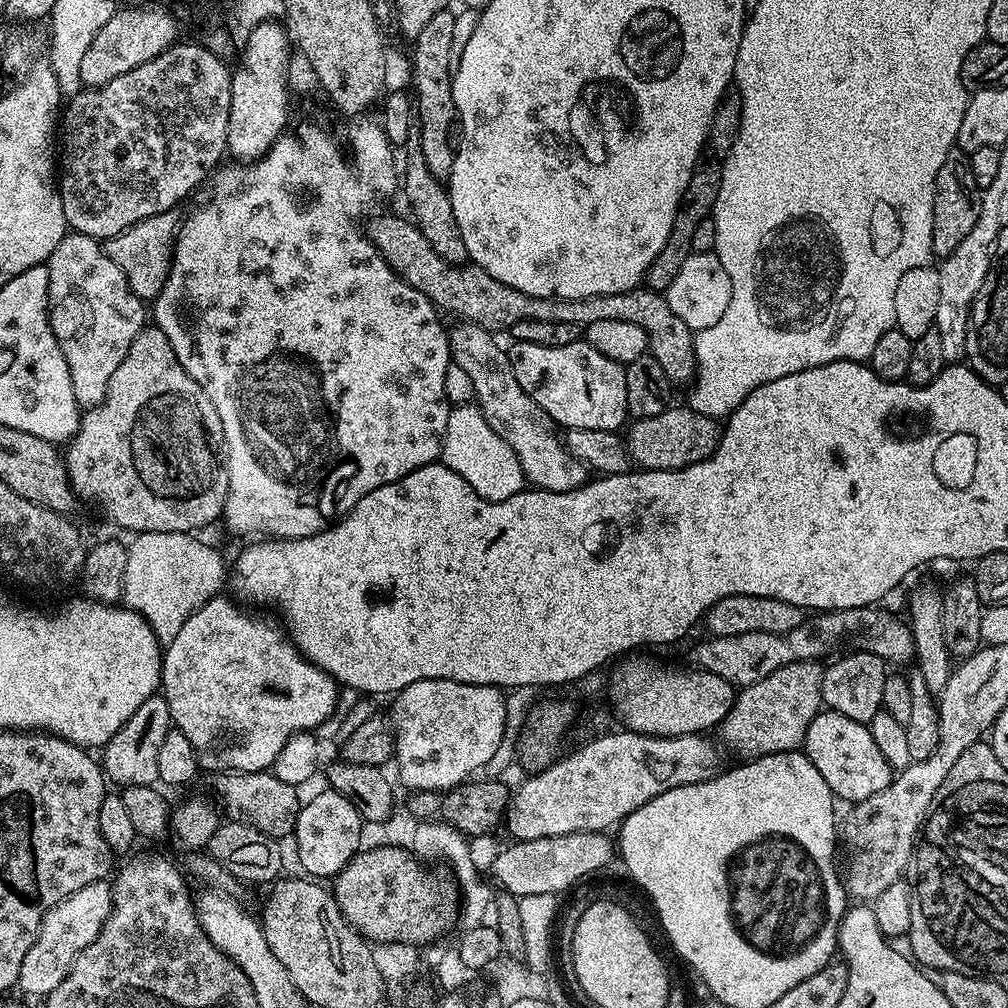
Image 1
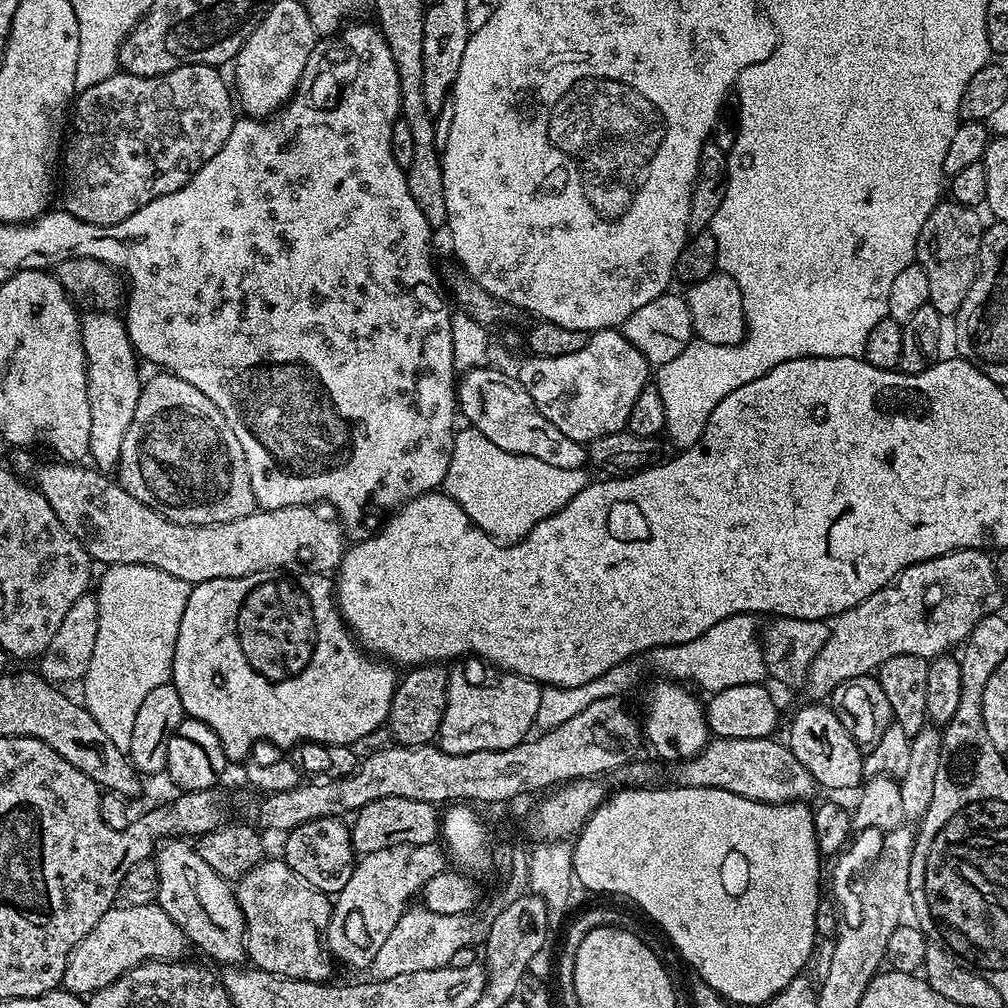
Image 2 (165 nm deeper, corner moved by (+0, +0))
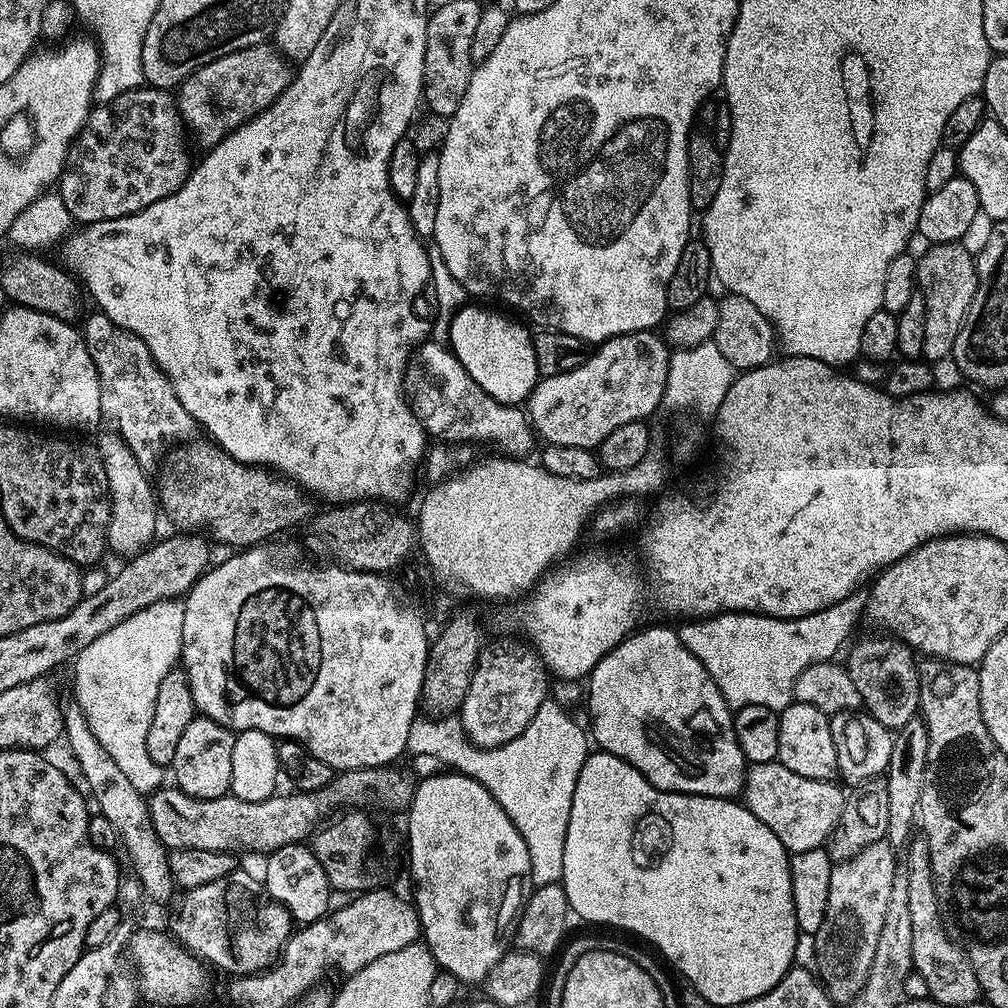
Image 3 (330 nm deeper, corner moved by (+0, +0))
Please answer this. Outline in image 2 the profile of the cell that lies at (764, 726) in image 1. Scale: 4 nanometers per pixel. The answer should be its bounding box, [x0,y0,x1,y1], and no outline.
[807,548,1006,702]

